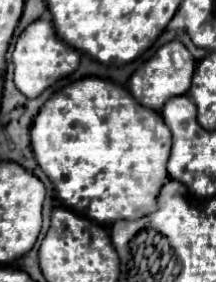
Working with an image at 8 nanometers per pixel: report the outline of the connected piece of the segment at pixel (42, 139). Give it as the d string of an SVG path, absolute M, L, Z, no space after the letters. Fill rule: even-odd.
M82 78L52 96L34 118L32 150L38 166L54 184L66 208L98 222L138 220L156 210L156 196L166 184L166 162L170 156L170 130L162 116L140 106L132 94L102 78Z

